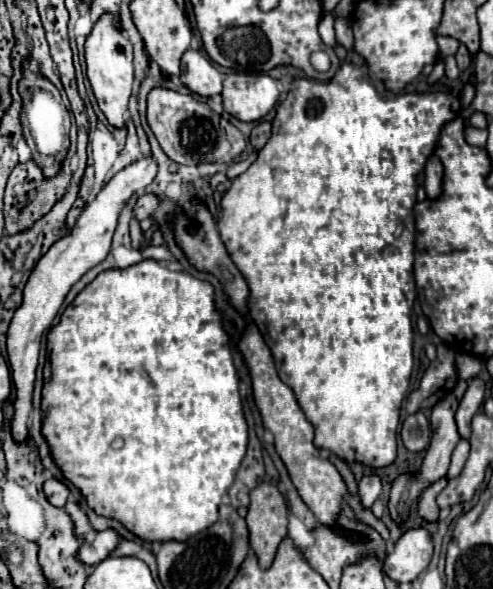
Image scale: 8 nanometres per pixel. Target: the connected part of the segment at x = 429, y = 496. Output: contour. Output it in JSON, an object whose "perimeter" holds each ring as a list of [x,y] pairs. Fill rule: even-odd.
{"perimeter":[[[447,478],[437,480],[435,484],[431,484],[425,492],[421,493],[418,499],[418,514],[427,522],[435,522],[439,518],[439,508],[437,508],[437,494],[447,486]]]}

